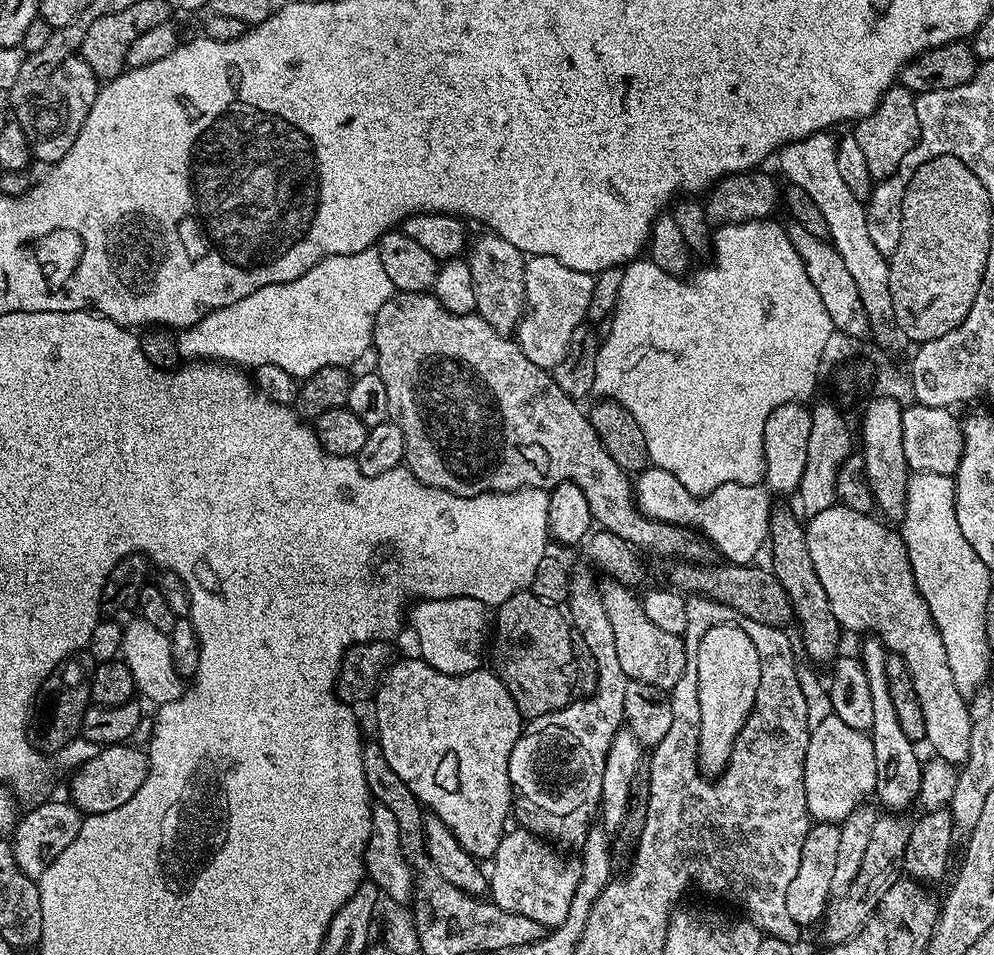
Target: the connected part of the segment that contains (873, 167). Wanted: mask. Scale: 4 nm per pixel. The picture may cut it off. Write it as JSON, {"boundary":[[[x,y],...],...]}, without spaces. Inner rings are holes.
{"boundary":[[[903,86],[889,88],[870,115],[855,121],[854,135],[858,138],[858,146],[866,158],[866,166],[870,169],[873,181],[879,182],[887,176],[892,176],[900,169],[902,158],[906,158],[908,151],[920,139],[916,96]]]}

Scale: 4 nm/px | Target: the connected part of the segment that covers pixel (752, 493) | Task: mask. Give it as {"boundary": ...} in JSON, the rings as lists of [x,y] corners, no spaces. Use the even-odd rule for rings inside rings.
{"boundary":[[[649,466],[634,480],[636,504],[652,520],[661,520],[682,528],[695,530],[713,549],[724,555],[730,564],[751,565],[756,555],[768,543],[768,527],[774,501],[760,484],[726,482],[708,496],[695,496],[666,470]]]}

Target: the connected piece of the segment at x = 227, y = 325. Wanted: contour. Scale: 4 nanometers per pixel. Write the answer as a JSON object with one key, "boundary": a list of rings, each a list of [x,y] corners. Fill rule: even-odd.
{"boundary":[[[375,246],[355,252],[354,254],[342,254],[341,256],[328,256],[322,262],[318,262],[312,268],[308,268],[298,278],[294,278],[290,282],[282,282],[281,284],[267,284],[262,286],[262,290],[254,290],[254,294],[246,294],[238,302],[234,302],[225,308],[217,308],[215,312],[208,312],[192,327],[183,329],[176,336],[176,345],[180,351],[181,357],[188,362],[227,362],[233,366],[243,366],[245,369],[254,370],[258,366],[282,366],[282,370],[286,370],[286,374],[297,378],[307,378],[313,376],[318,370],[322,370],[326,366],[352,366],[352,363],[359,358],[365,351],[366,353],[372,346],[372,331],[374,330],[374,318],[378,314],[378,310],[382,310],[382,306],[394,295],[394,289],[390,278],[386,274],[385,268],[382,267],[382,258],[378,254]]]}

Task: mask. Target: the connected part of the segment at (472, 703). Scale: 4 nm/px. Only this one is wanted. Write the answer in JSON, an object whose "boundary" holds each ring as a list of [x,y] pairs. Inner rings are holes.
{"boundary":[[[419,658],[399,660],[397,659],[385,672],[374,697],[377,732],[375,732],[375,735],[380,741],[382,754],[386,754],[386,762],[390,762],[394,774],[398,774],[398,778],[402,778],[402,782],[406,782],[406,786],[414,793],[418,803],[429,813],[437,815],[453,832],[454,838],[461,844],[462,850],[468,851],[472,857],[480,862],[487,861],[496,855],[498,842],[503,838],[506,831],[504,823],[510,820],[510,813],[513,811],[512,782],[508,773],[508,763],[510,762],[510,750],[514,750],[514,742],[518,742],[522,731],[522,717],[518,706],[514,706],[514,698],[510,698],[510,690],[506,690],[506,686],[497,678],[495,671],[477,670],[461,676],[451,676],[434,670],[427,662]]]}

